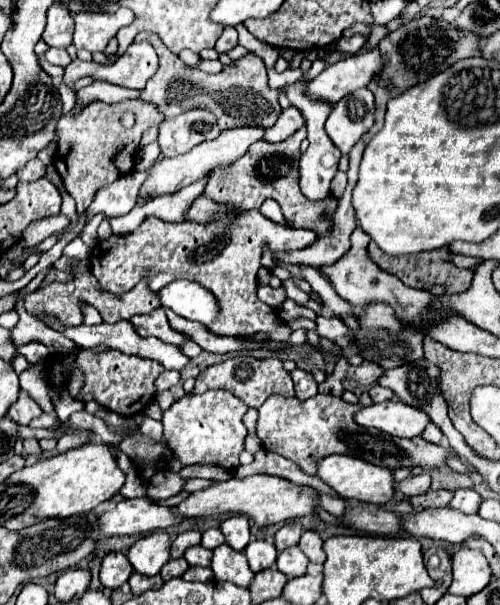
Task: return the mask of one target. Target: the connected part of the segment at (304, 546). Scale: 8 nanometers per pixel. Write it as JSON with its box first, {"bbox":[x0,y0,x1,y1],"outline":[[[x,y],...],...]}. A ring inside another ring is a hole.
{"bbox":[299,530,325,564],"outline":[[[313,530],[303,532],[301,542],[299,542],[299,548],[305,552],[305,556],[307,556],[311,562],[315,562],[315,564],[323,564],[323,562],[325,562],[323,540],[319,538],[317,532],[313,532]]]}

